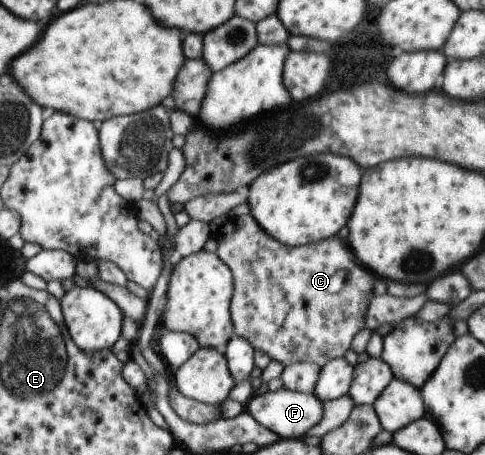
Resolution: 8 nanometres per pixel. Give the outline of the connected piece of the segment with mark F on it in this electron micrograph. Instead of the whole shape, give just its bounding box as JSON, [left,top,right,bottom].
[245,387,324,439]

